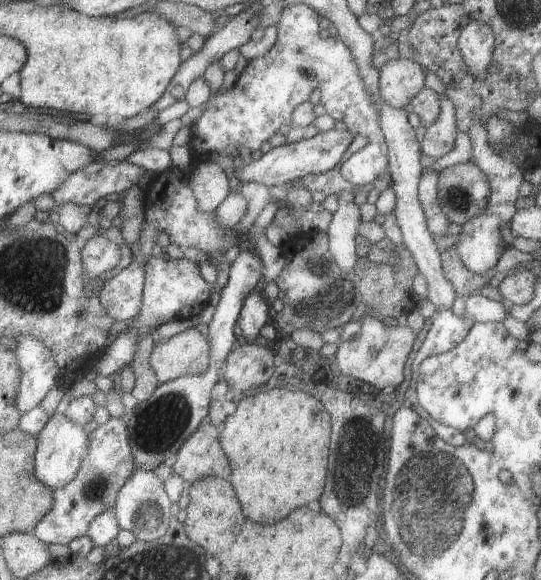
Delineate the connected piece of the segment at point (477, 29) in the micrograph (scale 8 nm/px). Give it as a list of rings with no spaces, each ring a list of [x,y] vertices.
[[[470,21],[460,31],[457,47],[468,73],[475,79],[484,80],[494,50],[494,33],[483,21]]]

